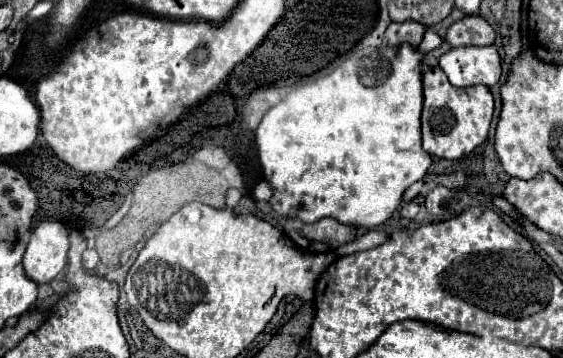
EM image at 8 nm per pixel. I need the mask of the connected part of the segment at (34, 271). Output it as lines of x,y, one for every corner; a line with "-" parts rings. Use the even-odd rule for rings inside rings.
41,222
29,238
23,268
37,284
51,282
67,264
69,236
61,222

